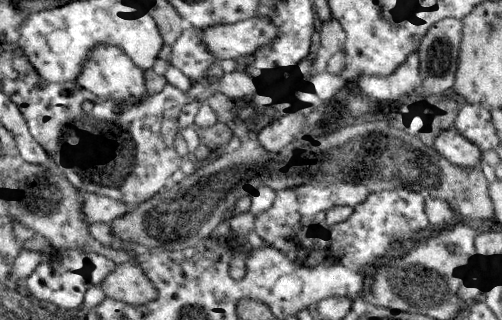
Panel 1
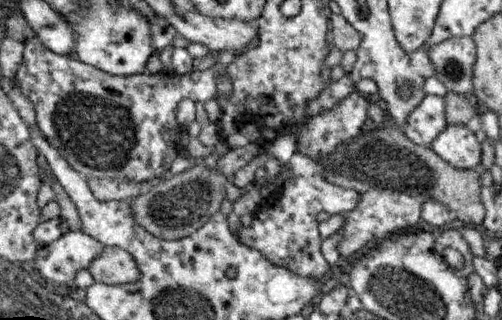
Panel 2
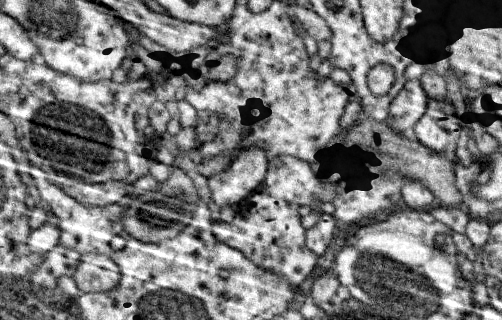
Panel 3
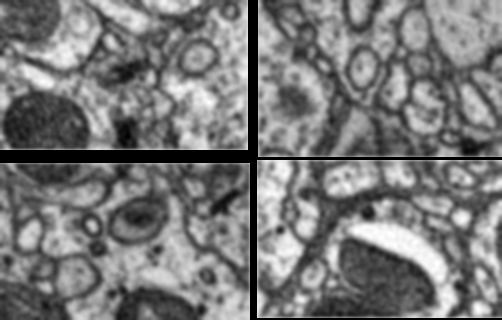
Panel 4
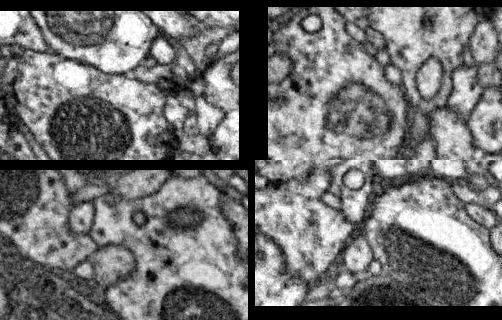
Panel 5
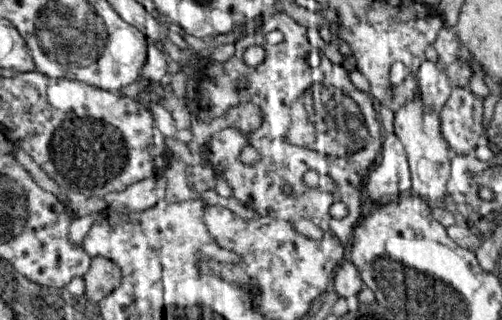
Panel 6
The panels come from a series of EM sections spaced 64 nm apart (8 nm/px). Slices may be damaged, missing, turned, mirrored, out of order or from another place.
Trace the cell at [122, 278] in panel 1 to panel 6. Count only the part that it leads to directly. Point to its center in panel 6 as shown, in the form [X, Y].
[104, 277]

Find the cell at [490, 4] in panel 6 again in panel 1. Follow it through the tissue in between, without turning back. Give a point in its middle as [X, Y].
[501, 59]

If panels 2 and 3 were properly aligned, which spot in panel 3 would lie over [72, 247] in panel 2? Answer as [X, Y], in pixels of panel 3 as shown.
[58, 258]

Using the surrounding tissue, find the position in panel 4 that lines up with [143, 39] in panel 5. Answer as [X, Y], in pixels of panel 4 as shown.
[93, 32]

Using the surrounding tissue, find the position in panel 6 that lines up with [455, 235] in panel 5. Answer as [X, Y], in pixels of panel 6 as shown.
[440, 261]

